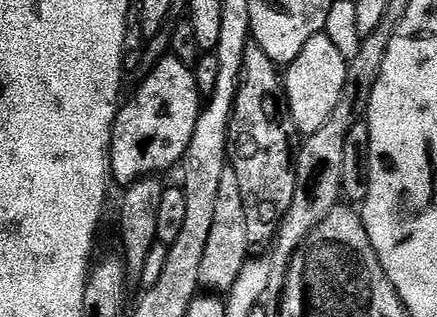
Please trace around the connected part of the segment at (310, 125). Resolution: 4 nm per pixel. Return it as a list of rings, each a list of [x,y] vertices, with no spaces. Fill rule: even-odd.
[[[322,32],[314,35],[314,39],[310,39],[302,51],[298,51],[298,59],[287,66],[282,80],[297,134],[307,135],[318,131],[318,127],[330,119],[334,107],[338,107],[338,101],[342,99],[342,87],[346,87],[348,63],[349,58],[344,57],[342,51],[338,51],[338,47],[334,47],[334,43],[330,43],[330,39]]]

